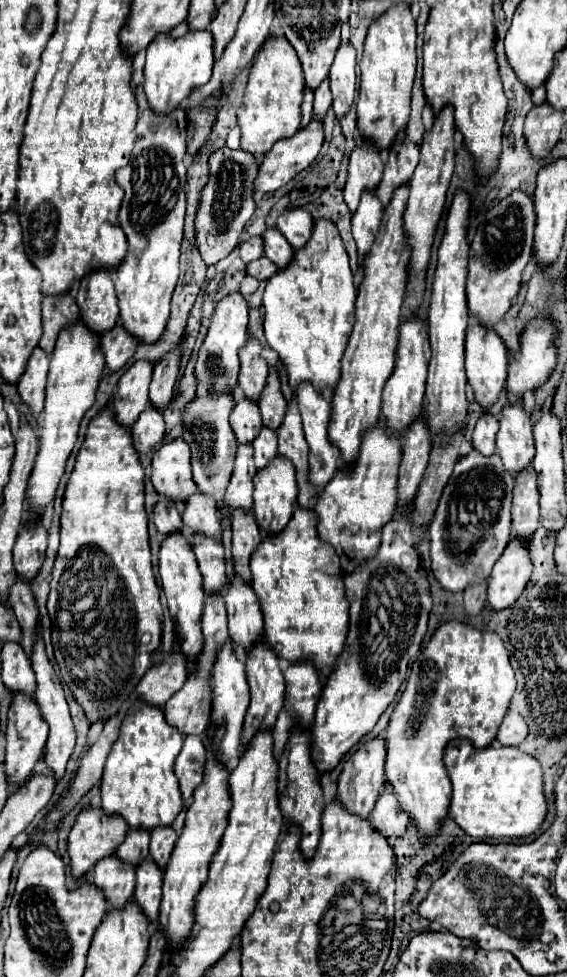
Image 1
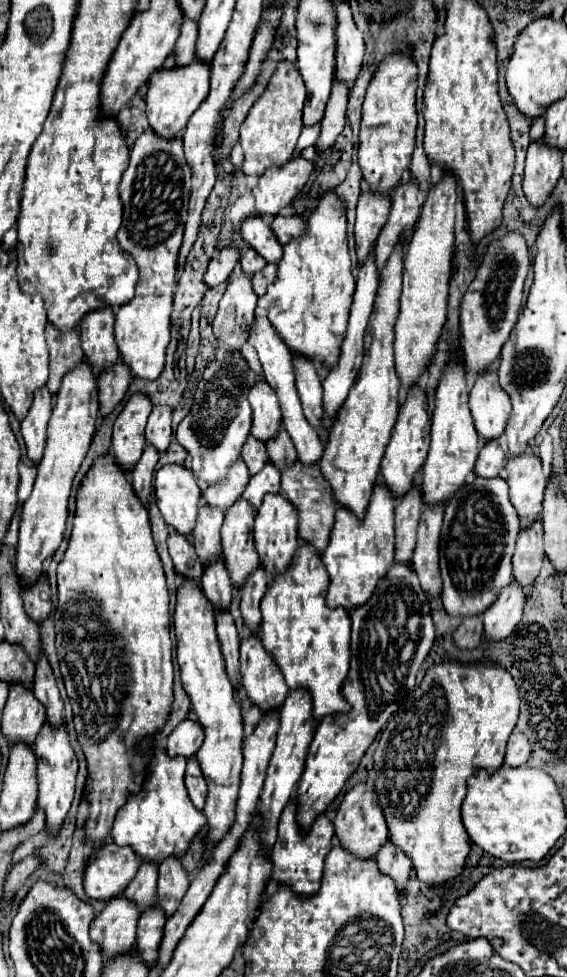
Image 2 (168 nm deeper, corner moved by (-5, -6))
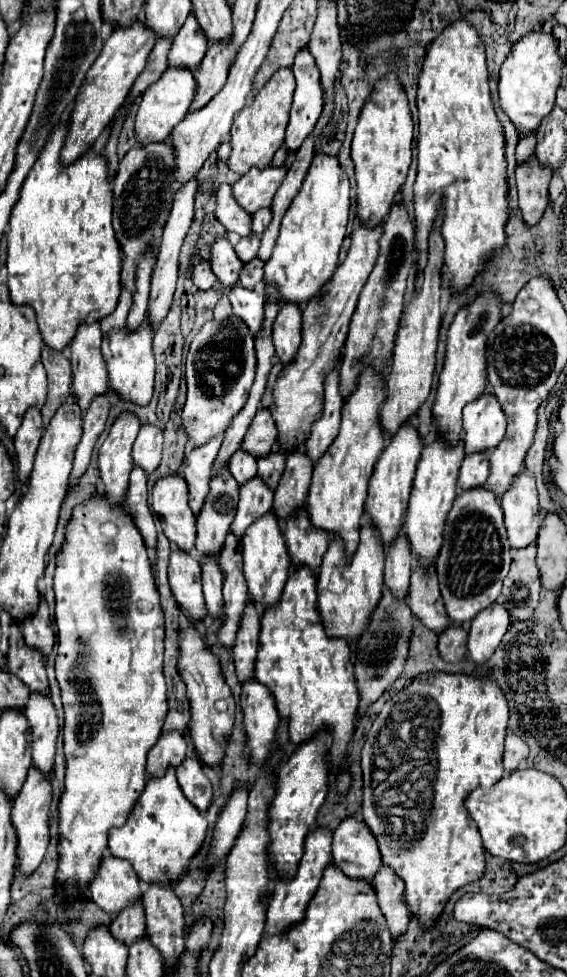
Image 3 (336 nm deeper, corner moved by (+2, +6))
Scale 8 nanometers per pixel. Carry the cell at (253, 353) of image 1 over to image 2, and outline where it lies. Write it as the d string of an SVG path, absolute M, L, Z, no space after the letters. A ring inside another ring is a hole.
M259 382L249 390L249 402L253 408L251 436L261 442L271 440L281 428L281 408L275 390L267 382Z

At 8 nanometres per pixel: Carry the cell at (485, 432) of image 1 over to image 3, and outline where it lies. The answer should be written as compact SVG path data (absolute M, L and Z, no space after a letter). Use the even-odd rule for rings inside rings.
M484 450L480 454L466 454L462 468L460 468L460 488L474 488L484 486L490 472L490 450Z

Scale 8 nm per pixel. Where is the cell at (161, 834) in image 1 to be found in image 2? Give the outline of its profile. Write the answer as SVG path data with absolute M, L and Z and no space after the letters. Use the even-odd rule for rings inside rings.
M175 858L163 860L163 864L159 864L159 892L157 892L159 902L157 906L165 912L165 916L171 916L171 912L175 912L187 888L189 888L189 878L181 862Z

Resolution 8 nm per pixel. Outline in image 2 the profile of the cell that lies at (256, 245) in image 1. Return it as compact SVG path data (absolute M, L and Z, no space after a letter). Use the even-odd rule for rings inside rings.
M247 248L241 256L241 268L249 274L255 274L255 272L263 270L265 264L267 264L267 260L263 260L263 256L259 256L253 248Z

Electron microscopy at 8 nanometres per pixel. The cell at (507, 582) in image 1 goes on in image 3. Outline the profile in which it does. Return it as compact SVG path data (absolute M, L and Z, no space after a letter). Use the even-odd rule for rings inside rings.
M494 602L476 614L468 636L468 654L476 664L484 664L492 656L510 622L508 608L502 602Z

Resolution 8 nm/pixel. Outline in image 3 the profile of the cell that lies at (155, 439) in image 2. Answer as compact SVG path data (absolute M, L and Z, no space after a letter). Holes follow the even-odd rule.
M146 422L140 426L138 438L134 442L134 464L140 464L146 474L150 474L158 464L160 464L160 456L162 456L162 440L164 440L164 432L162 428Z

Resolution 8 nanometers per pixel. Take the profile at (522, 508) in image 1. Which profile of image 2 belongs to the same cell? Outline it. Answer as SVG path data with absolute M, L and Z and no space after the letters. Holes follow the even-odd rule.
M537 520L531 528L521 530L513 556L513 578L525 590L531 588L543 566L543 526Z

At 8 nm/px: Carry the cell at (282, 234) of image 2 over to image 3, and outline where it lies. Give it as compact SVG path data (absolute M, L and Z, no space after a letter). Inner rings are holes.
M262 208L262 210L258 210L258 212L252 216L252 230L254 230L254 234L260 236L260 234L266 230L266 226L270 224L270 220L272 220L272 208Z

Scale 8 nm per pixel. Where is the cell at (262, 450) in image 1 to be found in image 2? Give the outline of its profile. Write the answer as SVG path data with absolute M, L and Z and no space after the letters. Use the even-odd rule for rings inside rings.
M267 462L263 472L259 472L257 476L251 476L243 496L247 496L247 502L257 512L265 494L279 494L279 492L281 492L281 488L279 488L279 470L271 462Z

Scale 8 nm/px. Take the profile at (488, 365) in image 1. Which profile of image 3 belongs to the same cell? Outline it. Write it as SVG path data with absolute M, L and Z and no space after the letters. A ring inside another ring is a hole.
M482 394L464 406L464 444L466 454L492 450L506 432L506 416L492 394Z

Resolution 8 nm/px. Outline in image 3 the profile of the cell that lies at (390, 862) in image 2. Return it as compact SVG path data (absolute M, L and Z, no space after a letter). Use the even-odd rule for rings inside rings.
M380 866L374 876L374 888L378 894L380 908L388 920L388 928L392 932L392 938L404 934L408 928L408 904L404 902L404 880L396 876L396 872L390 866Z

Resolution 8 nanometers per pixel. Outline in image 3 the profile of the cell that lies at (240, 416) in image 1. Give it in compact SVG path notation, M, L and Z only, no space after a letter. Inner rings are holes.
M236 450L230 458L230 474L236 478L238 484L244 484L244 480L250 480L252 476L256 476L256 458L246 452L246 450Z

